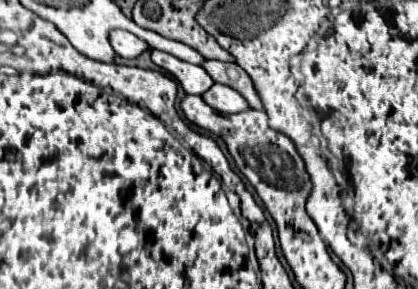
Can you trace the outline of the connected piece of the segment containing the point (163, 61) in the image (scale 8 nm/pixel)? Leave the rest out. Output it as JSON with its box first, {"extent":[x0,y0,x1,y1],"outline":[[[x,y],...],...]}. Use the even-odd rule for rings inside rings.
{"extent":[151,49,211,95],"outline":[[[157,49],[151,51],[151,61],[157,67],[165,69],[169,75],[173,75],[177,83],[183,87],[183,91],[189,95],[201,95],[203,91],[207,91],[207,87],[211,87],[211,77],[205,75],[205,71],[199,65],[175,59],[173,55],[167,55]]]}

